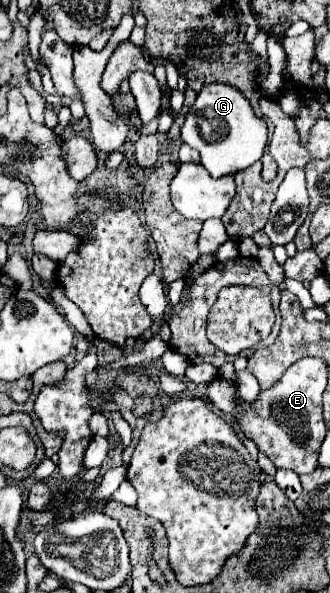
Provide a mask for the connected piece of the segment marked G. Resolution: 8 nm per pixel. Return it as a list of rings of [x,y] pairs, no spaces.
[[[215,82],[205,84],[203,90],[197,94],[193,112],[187,116],[181,138],[185,144],[195,148],[201,154],[201,164],[213,178],[237,174],[257,160],[261,160],[265,144],[267,144],[267,124],[259,118],[245,94],[231,84]]]

